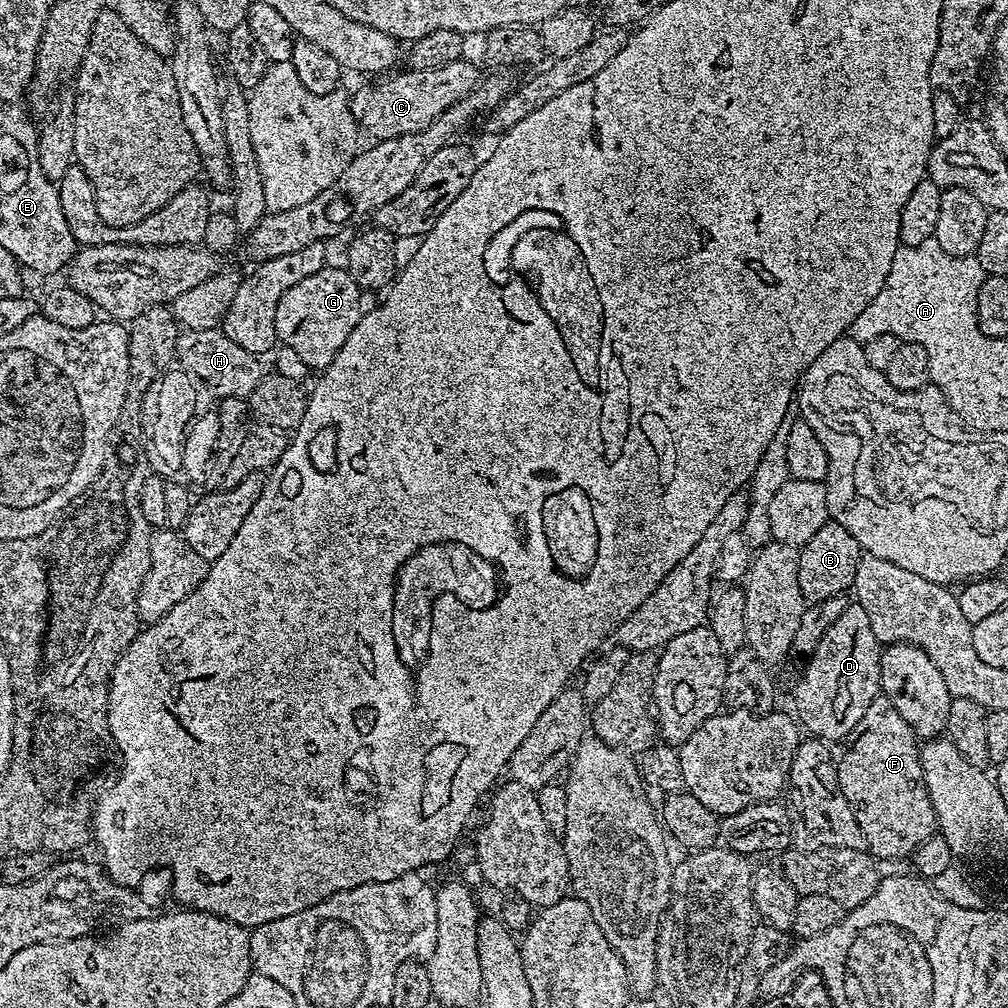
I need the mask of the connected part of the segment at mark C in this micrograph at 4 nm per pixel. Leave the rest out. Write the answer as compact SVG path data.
M465 58L450 62L450 66L407 70L401 76L377 79L380 80L377 84L368 84L356 93L351 93L352 116L367 135L368 132L372 135L373 141L389 140L402 134L426 130L441 114L450 110L450 106L462 102L480 83L482 72L470 60Z

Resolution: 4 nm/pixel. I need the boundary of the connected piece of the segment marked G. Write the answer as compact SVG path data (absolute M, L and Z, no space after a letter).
M326 266L318 270L318 274L302 278L302 282L298 282L298 286L293 286L291 290L286 290L286 294L282 294L282 302L278 302L276 339L283 347L297 352L310 370L330 367L338 350L346 346L350 330L358 326L362 315L362 290L354 282L347 267L332 267Z

